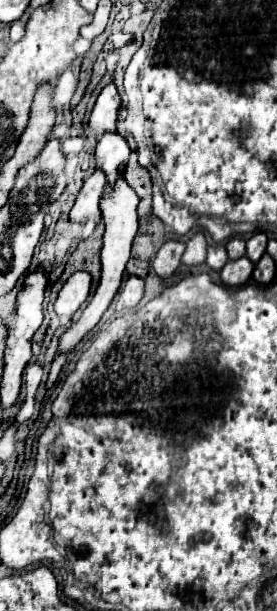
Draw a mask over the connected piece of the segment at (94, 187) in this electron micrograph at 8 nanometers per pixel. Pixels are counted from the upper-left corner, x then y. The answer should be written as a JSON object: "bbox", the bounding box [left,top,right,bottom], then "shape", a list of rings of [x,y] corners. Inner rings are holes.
{"bbox":[71,169,107,221],"shape":[[[97,169],[81,187],[77,201],[71,209],[71,221],[89,221],[89,219],[101,219],[101,209],[99,209],[99,199],[105,191],[107,185],[107,177],[105,173],[101,173],[101,169]]]}

